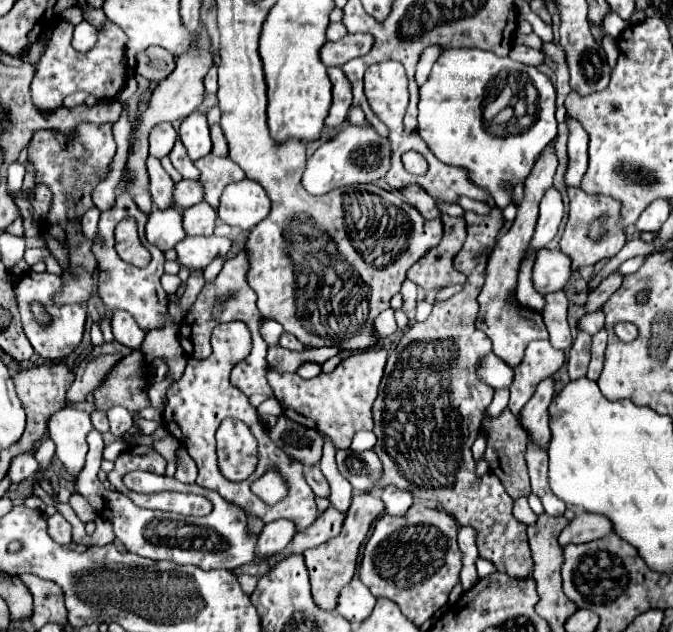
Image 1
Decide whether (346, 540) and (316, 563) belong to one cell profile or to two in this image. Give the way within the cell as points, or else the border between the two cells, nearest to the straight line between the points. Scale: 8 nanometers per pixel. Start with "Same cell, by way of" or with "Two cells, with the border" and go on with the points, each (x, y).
Same cell, by way of (329, 551)

